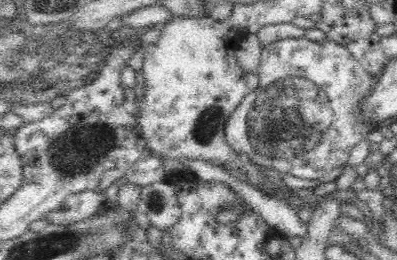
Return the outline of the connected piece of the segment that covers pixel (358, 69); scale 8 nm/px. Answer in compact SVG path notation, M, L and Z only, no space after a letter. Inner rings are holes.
M305 37L284 38L272 44L261 44L261 60L256 74L259 79L259 86L256 88L256 92L266 90L266 84L270 84L270 82L274 82L274 80L278 80L278 78L286 78L286 76L304 76L304 78L316 82L316 84L324 90L324 94L316 92L316 88L314 88L314 94L302 92L302 96L306 96L306 100L300 100L300 102L308 102L310 106L306 106L306 104L300 106L300 108L302 108L302 114L300 114L300 118L302 118L300 124L302 124L302 126L300 126L300 130L294 130L294 128L296 128L296 126L294 126L296 122L292 122L292 118L288 118L288 122L286 122L286 116L288 116L288 114L284 112L284 118L282 118L282 132L292 132L292 134L296 134L296 136L288 136L288 138L284 138L284 140L278 140L278 142L274 142L274 146L276 146L276 148L310 148L310 152L300 154L300 156L296 156L296 158L292 158L292 160L288 161L267 158L266 156L259 154L250 145L250 141L248 141L248 123L246 123L246 114L248 114L248 110L252 108L252 104L254 104L254 100L256 100L256 92L249 92L249 94L240 101L236 110L232 112L226 121L225 137L230 144L230 147L232 147L236 153L242 155L260 169L274 169L281 175L292 174L292 176L297 176L304 180L318 180L325 174L328 174L331 170L334 170L337 166L346 165L349 161L351 150L360 141L365 140L368 133L374 128L374 126L366 124L365 116L361 114L361 104L372 92L372 85L376 83L377 78L372 78L368 75L358 60L352 57L352 54L346 48L343 48L340 44L333 42L332 40L325 39L321 42L314 42ZM304 132L308 132L312 138L302 138Z

